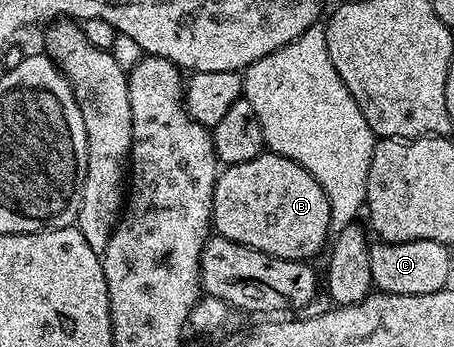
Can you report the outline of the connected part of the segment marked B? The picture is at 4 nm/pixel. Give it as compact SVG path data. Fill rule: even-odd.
M265 151L257 155L257 159L249 159L249 163L226 166L216 176L211 204L211 224L218 236L238 245L265 251L265 255L273 255L286 261L307 261L319 252L324 252L333 229L333 218L329 199L321 183L317 183L317 179L313 179L313 175L305 171L305 167L293 163L293 159Z

